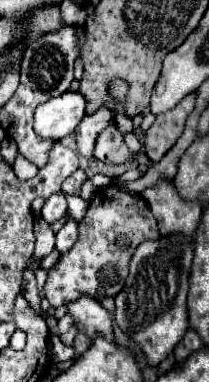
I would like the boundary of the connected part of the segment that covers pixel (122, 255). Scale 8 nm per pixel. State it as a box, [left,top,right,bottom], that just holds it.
[44,183,160,307]

